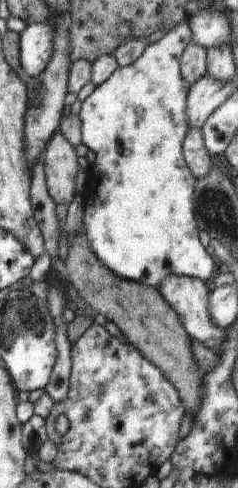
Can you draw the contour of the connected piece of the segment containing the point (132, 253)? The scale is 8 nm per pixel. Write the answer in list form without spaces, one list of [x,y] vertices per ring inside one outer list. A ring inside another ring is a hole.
[[[188,21],[176,24],[159,41],[147,44],[132,65],[118,66],[102,85],[95,87],[82,102],[77,115],[81,121],[81,143],[96,154],[89,169],[91,180],[96,182],[96,195],[85,204],[82,224],[89,245],[114,274],[155,288],[172,274],[206,282],[220,267],[198,238],[199,230],[193,217],[197,179],[183,157],[183,141],[189,130],[187,95],[191,85],[182,77],[179,58],[192,41]]]

